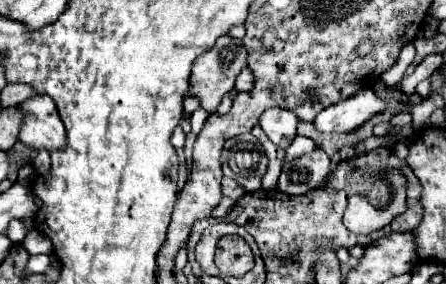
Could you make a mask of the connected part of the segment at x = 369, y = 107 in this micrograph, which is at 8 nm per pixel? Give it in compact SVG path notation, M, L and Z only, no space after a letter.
M361 90L345 102L323 108L313 120L313 126L317 132L351 132L373 114L383 112L383 108L385 104L381 98L377 98L371 90Z

